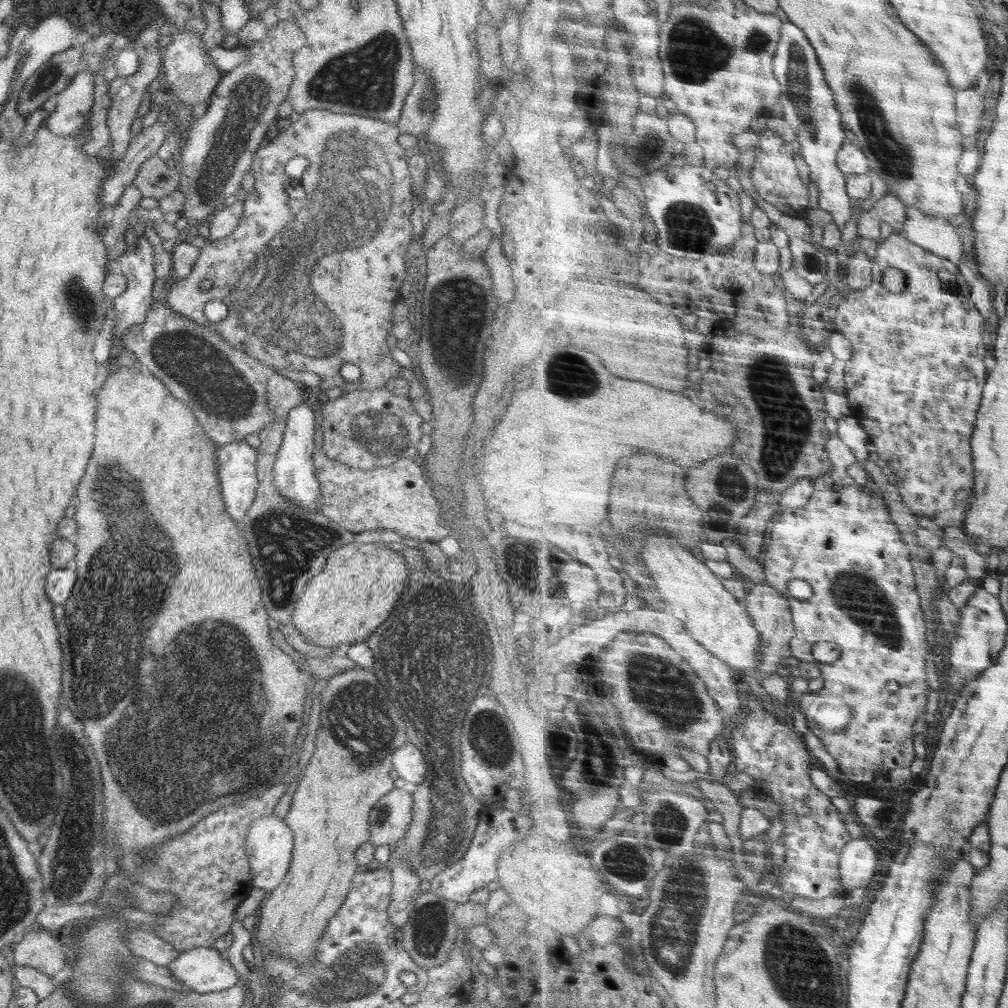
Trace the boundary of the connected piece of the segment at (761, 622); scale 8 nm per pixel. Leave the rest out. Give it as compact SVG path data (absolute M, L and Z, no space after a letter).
M770 582L755 584L746 602L747 610L755 619L755 625L763 634L763 664L756 670L755 680L764 680L780 670L780 664L793 656L792 643L797 633L793 610L789 598L782 590L772 586Z

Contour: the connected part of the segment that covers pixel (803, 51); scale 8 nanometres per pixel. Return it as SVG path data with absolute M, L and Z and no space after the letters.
M791 20L784 24L784 42L780 42L779 52L775 54L775 73L783 83L783 98L780 103L784 117L796 131L798 150L806 160L810 177L821 194L820 207L831 213L834 224L844 230L856 216L850 203L852 197L847 191L848 179L837 161L839 152L848 141L847 126L843 112L838 108L835 92L818 60L816 48L810 44L804 30Z

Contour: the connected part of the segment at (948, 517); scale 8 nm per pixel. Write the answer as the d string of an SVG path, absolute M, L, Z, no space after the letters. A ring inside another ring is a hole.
M902 232L890 235L877 252L878 257L873 261L875 278L872 285L862 291L848 291L835 319L836 330L854 343L854 358L847 361L846 368L849 401L854 408L851 416L856 416L865 426L875 454L880 454L887 462L892 460L896 470L902 470L902 480L896 480L896 485L906 504L919 517L928 517L941 527L963 528L970 513L968 506L974 502L976 470L972 436L988 380L988 368L984 362L988 348L982 338L986 318L972 302L972 286L968 279L958 264L950 259L915 244ZM886 267L902 268L908 277L906 290L892 292L884 288L882 281Z

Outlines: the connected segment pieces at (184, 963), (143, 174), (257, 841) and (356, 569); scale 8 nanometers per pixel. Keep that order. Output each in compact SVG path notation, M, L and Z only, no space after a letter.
M198 947L181 951L167 967L171 970L174 978L177 978L189 990L194 990L200 994L220 992L241 983L233 964L227 959L227 953L217 951L212 947Z
M153 154L140 165L137 177L130 187L136 189L142 197L155 198L159 201L179 188L180 177L171 162Z
M274 813L267 814L262 818L255 818L250 823L246 837L246 854L253 876L253 886L266 892L274 890L290 869L292 851L293 834L284 819Z
M352 542L341 546L328 556L323 569L313 576L305 586L305 594L298 599L292 615L292 625L312 645L332 649L343 649L354 642L364 642L390 616L400 594L406 588L411 566L400 553L386 547L386 543L364 544Z

